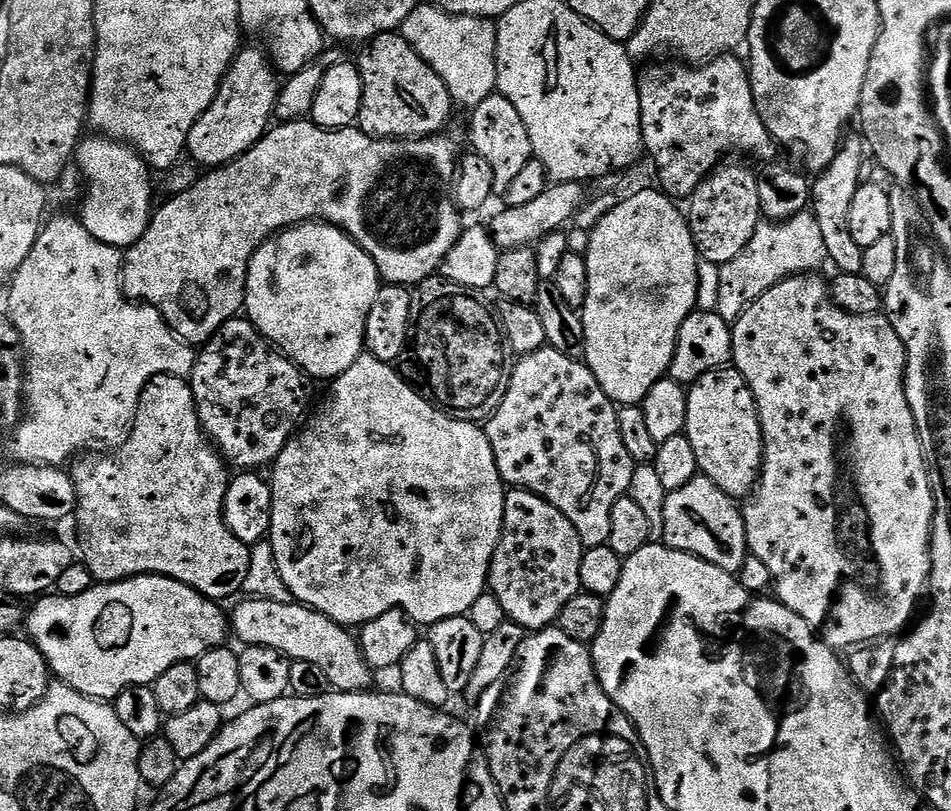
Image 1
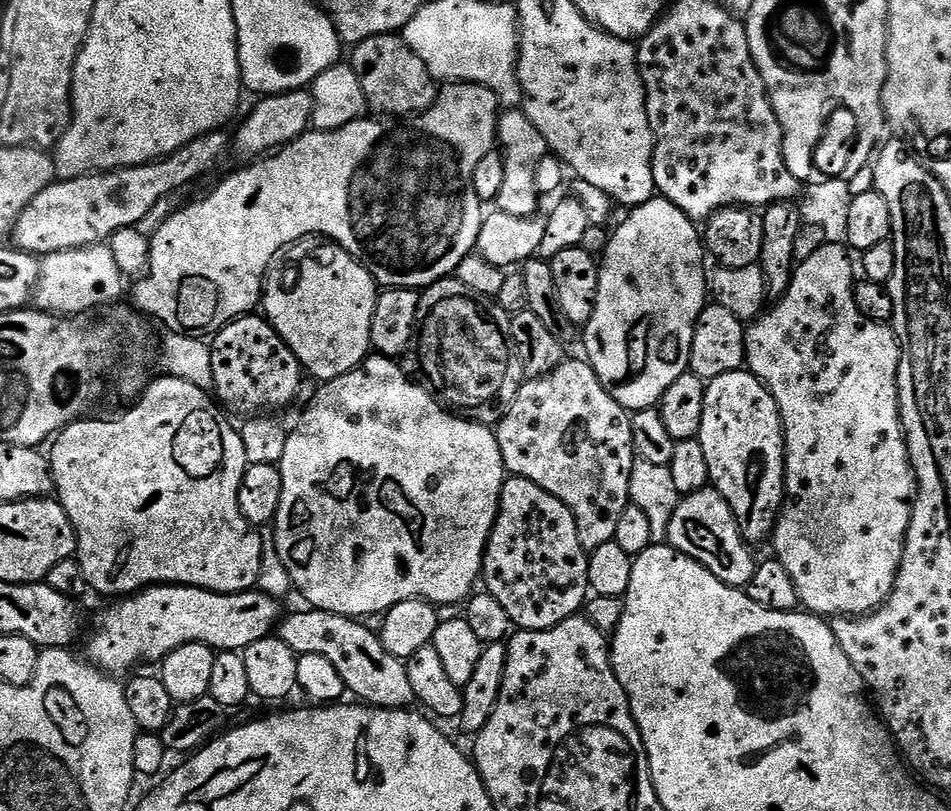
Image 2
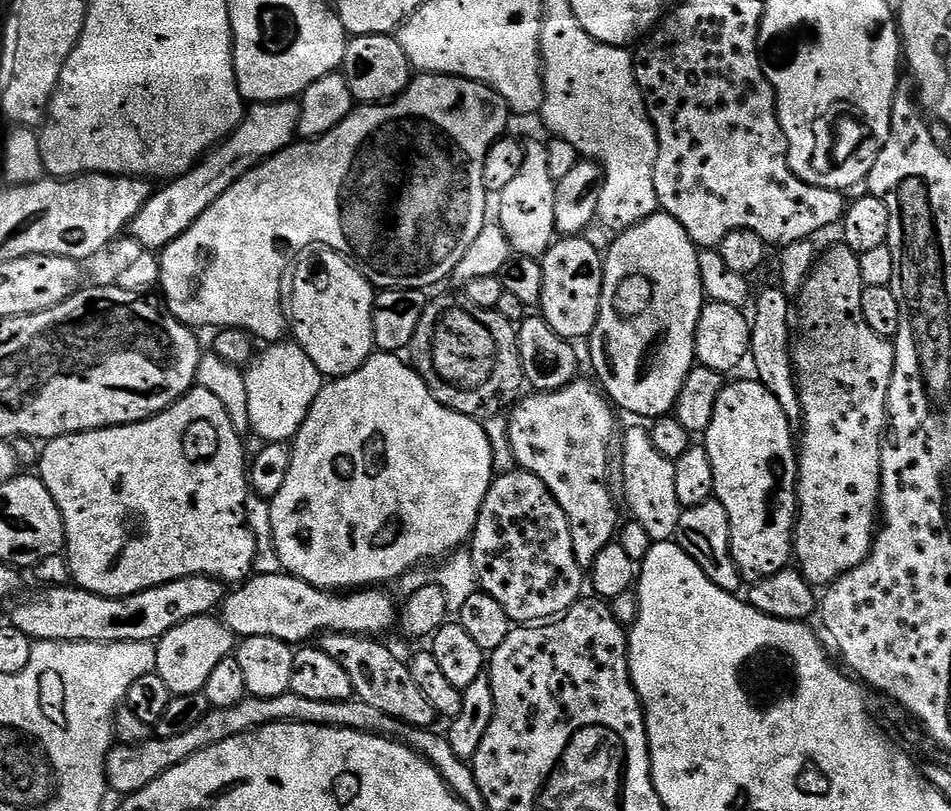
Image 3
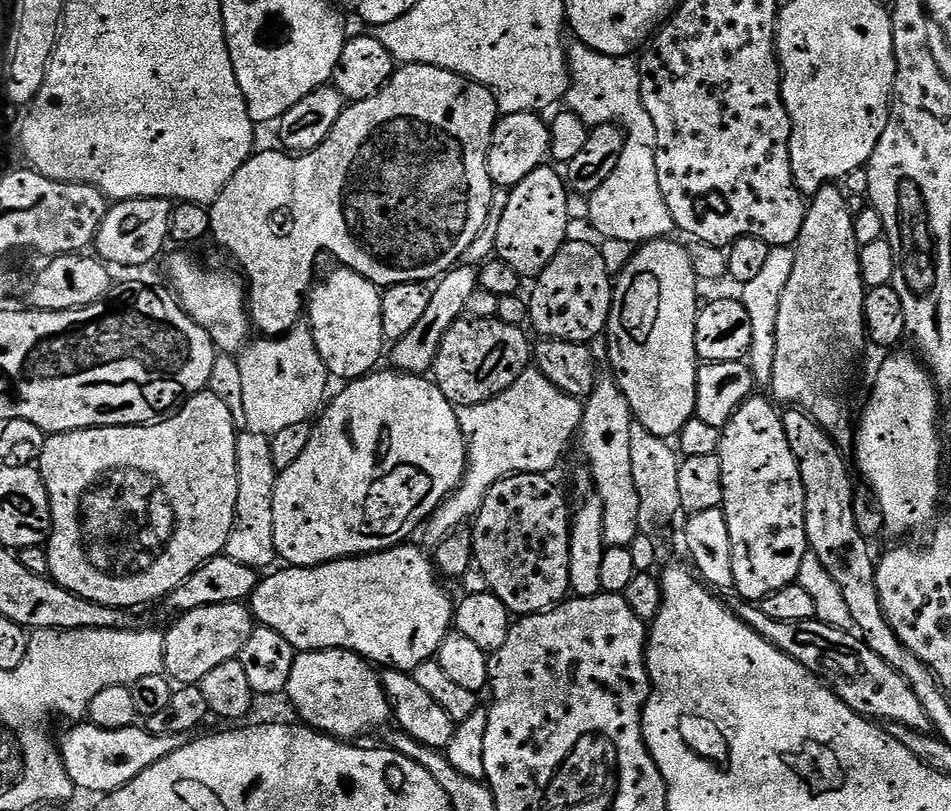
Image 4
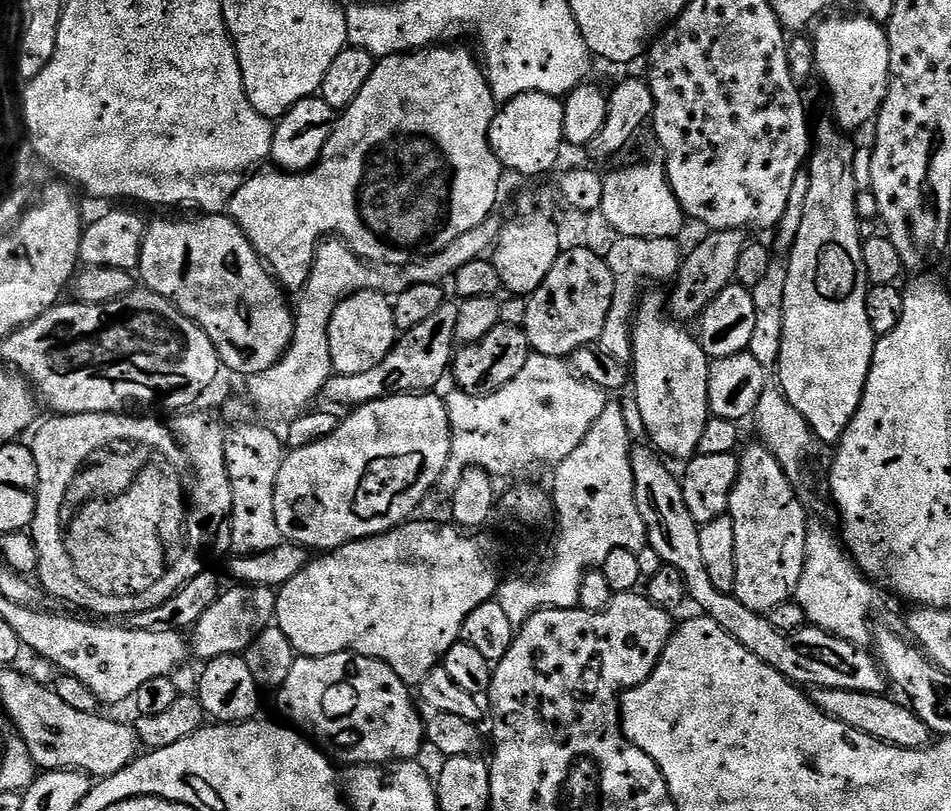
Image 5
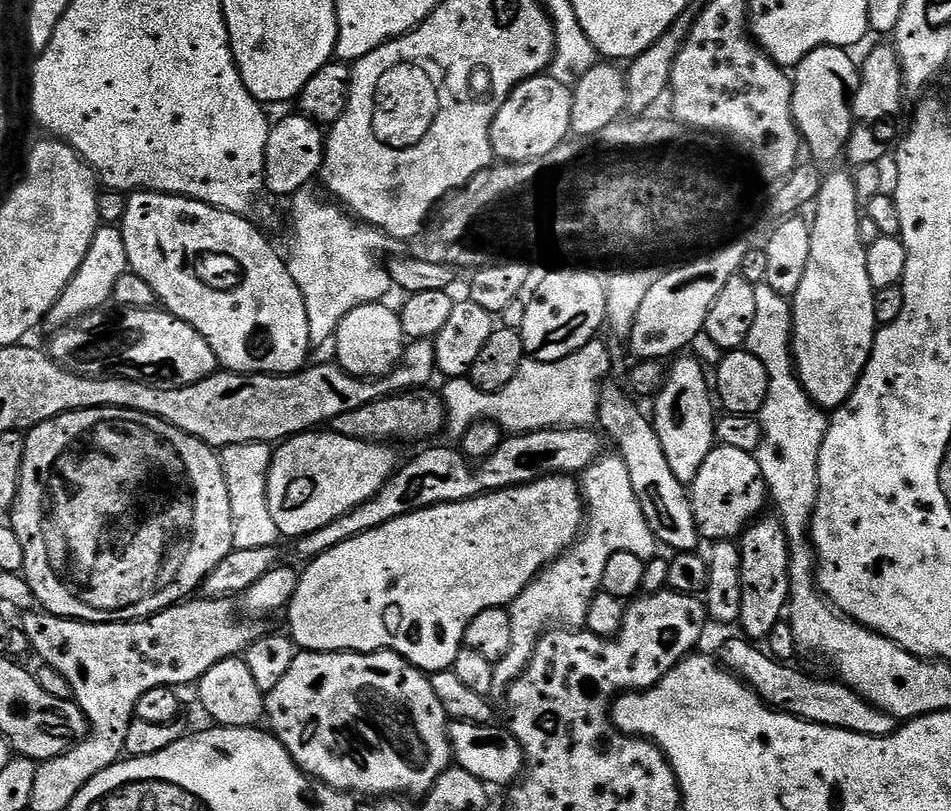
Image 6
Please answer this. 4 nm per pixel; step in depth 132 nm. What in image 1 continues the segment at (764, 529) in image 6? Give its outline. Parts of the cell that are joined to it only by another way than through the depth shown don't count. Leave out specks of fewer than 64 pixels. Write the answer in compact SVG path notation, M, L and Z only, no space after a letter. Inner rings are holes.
M735 366L710 370L688 388L684 435L688 437L690 446L694 446L694 454L700 467L699 475L710 478L710 482L717 484L727 496L747 498L752 495L760 479L760 468L764 465L764 439L760 419L756 413L754 394L746 378L742 378Z

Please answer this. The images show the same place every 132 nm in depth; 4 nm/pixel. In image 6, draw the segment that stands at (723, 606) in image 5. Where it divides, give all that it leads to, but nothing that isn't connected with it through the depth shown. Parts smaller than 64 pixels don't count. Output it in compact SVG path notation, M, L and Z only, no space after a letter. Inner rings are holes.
M608 382L600 389L600 405L596 419L603 433L620 446L618 455L626 462L626 470L630 470L630 482L634 482L634 492L642 506L642 512L646 514L646 522L650 530L656 535L657 541L668 548L672 548L673 553L690 552L697 547L696 543L701 543L700 531L696 529L696 519L692 509L692 497L689 489L678 478L674 478L674 470L670 470L670 462L666 462L666 454L662 451L662 442L658 442L656 425L640 408L635 404L633 393L627 387L619 388L618 385Z

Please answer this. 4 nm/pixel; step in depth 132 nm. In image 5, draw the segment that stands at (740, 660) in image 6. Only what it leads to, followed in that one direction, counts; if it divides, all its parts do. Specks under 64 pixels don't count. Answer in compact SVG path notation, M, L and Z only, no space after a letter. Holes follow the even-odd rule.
M812 688L811 698L831 720L842 722L862 734L866 734L875 740L881 740L884 744L893 744L906 750L918 750L927 748L933 743L934 734L918 718L918 714L907 703L899 704L891 700L888 694L862 694L858 690L834 690L833 688Z

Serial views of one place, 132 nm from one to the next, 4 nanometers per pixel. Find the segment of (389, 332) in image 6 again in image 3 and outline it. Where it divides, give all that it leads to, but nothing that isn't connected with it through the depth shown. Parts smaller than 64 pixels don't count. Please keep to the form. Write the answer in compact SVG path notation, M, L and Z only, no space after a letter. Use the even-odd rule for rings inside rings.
M312 250L295 261L290 276L290 332L326 378L349 376L373 355L373 299L373 285L347 256Z

